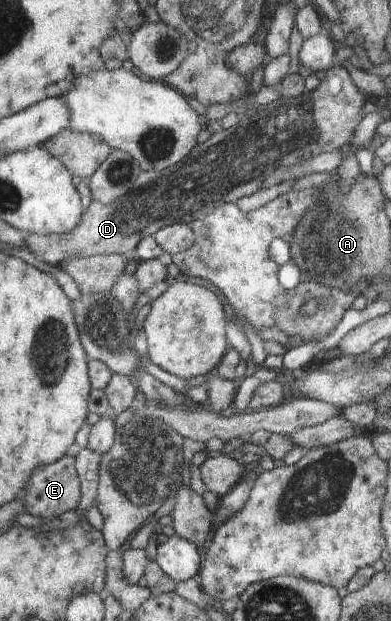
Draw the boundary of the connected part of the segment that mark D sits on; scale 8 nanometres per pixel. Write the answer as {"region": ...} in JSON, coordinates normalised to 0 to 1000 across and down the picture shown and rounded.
{"region":[[[852,106],[834,114],[831,126],[798,145],[754,156],[711,158],[683,169],[668,169],[642,188],[616,187],[606,201],[547,214],[524,229],[504,232],[463,259],[422,271],[366,277],[348,285],[330,308],[312,314],[299,329],[269,330],[238,320],[220,335],[210,361],[187,374],[169,377],[64,377],[72,399],[95,417],[159,430],[182,415],[225,415],[263,409],[338,409],[361,388],[414,366],[442,359],[488,359],[545,343],[563,330],[601,327],[619,317],[639,316],[657,306],[683,306],[719,295],[729,280],[772,259],[813,250],[870,242],[877,233],[898,233],[905,211],[931,187],[928,169],[951,161],[903,135],[893,116],[877,106]]]}

